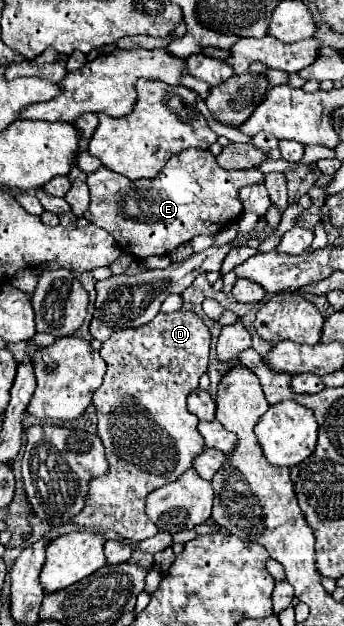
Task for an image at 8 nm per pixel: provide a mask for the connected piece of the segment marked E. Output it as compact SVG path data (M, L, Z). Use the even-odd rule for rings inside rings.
M187 148L185 152L173 156L161 168L161 172L153 180L129 180L121 174L115 174L113 170L101 166L97 172L87 176L87 186L91 194L89 210L85 212L85 218L91 224L97 224L99 228L105 228L123 250L131 250L129 254L137 260L147 260L149 256L165 256L173 252L177 246L191 242L191 238L199 234L217 234L227 222L233 222L241 216L243 206L239 200L239 190L247 184L257 184L257 180L265 180L265 174L257 168L251 170L229 170L225 172L217 162L215 156L209 150L199 148Z

